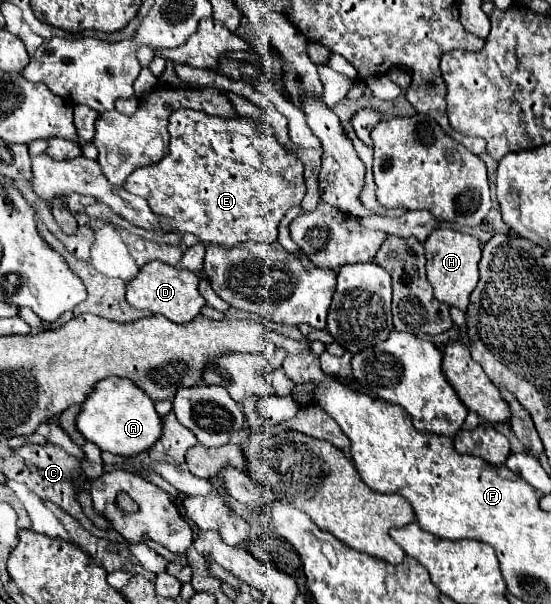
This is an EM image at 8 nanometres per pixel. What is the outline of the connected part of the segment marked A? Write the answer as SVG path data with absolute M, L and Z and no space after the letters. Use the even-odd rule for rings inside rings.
M105 378L83 402L77 416L77 428L85 436L85 440L95 442L101 450L135 456L149 450L161 438L163 420L155 412L153 400L147 398L147 394L139 386L133 386L133 382L129 382L127 378Z

